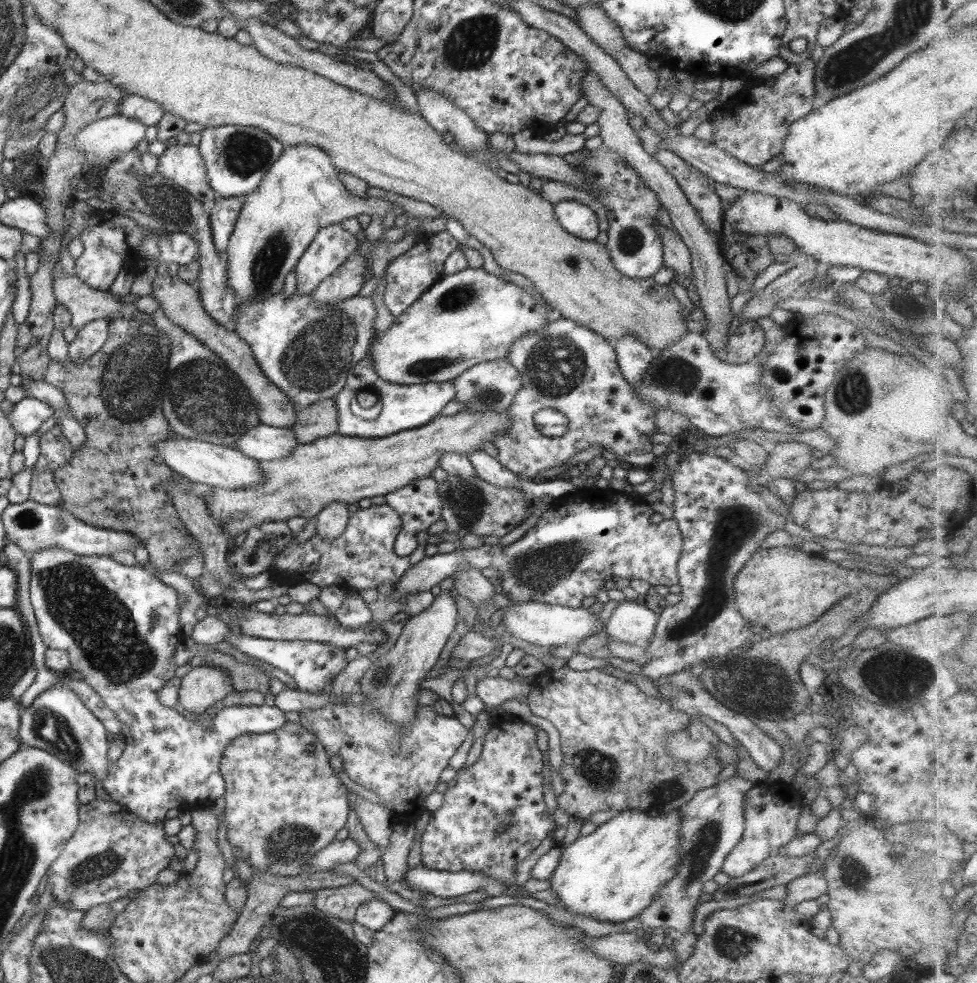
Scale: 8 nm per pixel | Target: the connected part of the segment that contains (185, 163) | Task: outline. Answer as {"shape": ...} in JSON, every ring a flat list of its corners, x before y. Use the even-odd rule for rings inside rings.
{"shape":[[179,144,166,146,163,153,158,156,155,169,169,180,173,180,179,188,189,192,189,196,201,202,203,210,208,212,215,198,215,192,205,184,206,165,197,150,197,146]]}

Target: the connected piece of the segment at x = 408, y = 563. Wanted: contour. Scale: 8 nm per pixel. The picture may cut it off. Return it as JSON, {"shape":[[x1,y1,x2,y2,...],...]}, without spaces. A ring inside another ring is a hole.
{"shape":[[387,504,370,505,365,509,357,509,348,513,348,520,343,532,325,540,323,536,313,535,309,540,295,542,295,538,285,544,285,548,273,558,269,566,273,580,283,582,305,581,322,589,329,585,348,586,355,590,377,588,379,584,390,581,395,588,399,577,407,568,412,567,423,557,427,544,427,531,419,531,416,536,417,547,407,556,397,556,393,547,397,533,401,530,399,514]]}

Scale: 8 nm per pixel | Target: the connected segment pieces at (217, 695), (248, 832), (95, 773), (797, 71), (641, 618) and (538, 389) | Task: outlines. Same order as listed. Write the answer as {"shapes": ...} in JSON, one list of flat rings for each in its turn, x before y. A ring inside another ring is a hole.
{"shapes":[[[217,666,192,668,180,679,178,703,189,716,201,715,207,707,217,705,234,686,229,674]],[[285,721,281,727,263,734,243,734,243,736,235,736,221,752,221,760,219,760,219,773,221,773,224,782,224,793,221,802,224,805,223,815,224,822,227,824,226,838,231,848,237,848,239,852,243,852,243,859,249,867,256,872,267,872,272,876,296,876,302,873,302,867,310,860,319,850,328,846,335,837,337,831,341,830,346,824,349,815,348,808,348,791,339,778,333,774,333,769,329,766,328,755,323,745,311,733,305,730,300,723,291,723],[305,746,311,746,311,752,305,752]],[[55,684,45,688,31,704,23,708,22,724,19,727,19,738,27,747,41,748,45,752,49,752,53,756,57,756,59,760,63,760,77,774,89,774,93,778,90,784,101,782,107,776,109,764,107,763,107,740,105,739,104,726,95,718,95,715,83,704,80,698,65,684]],[[811,58,791,63,783,73,765,77,758,86,745,87,734,100,723,102,709,120,713,144,749,166,763,165,777,156,791,123,803,118,817,104,813,88,815,63]],[[624,600,606,620,605,631,613,641,645,646,651,641,657,619,658,615,649,608,637,604,635,600]],[[560,317,549,321,546,326,532,334,524,334,508,348,506,360,515,368,520,379,520,388,513,403,506,409,509,427,493,437,493,446,497,450,495,459,508,472,519,478,531,480,539,471,563,465,573,454,585,450,591,444,600,444,602,450,617,454,619,460,630,465,644,466,651,463,653,443,647,441,655,433,655,410,639,401,632,392,632,386,620,374,612,344,599,334],[543,408,551,408,565,415,567,430,555,438,541,436,533,424,533,414]]]}

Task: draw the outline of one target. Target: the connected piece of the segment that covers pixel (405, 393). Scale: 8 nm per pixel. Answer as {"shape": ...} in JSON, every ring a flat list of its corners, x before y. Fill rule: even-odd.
{"shape":[[367,355,350,369,345,375,346,381,342,390,333,398,337,412,337,433,341,436,355,438,383,438,401,431,410,431,412,428,422,427,435,416,440,415,441,409,448,402,454,400,454,389,451,382,432,382,426,384,397,385,380,380,371,367,370,355],[358,392,372,393,381,400,382,410,371,421,368,417,353,416,349,410,349,401]]}

